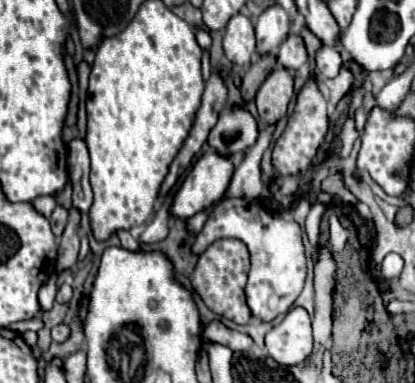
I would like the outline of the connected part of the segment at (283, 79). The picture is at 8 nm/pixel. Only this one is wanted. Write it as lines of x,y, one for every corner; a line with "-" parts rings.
275,68
261,84
255,102
259,118
269,126
277,124
287,114
287,104
293,96
293,78
287,70

